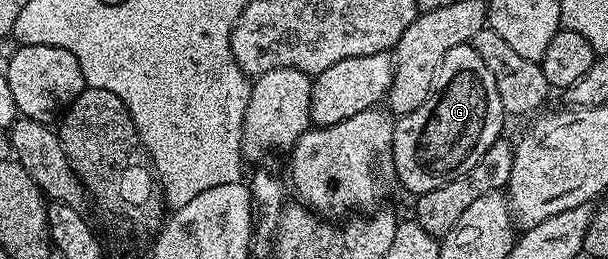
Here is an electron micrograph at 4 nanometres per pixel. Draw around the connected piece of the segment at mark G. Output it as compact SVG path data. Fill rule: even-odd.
M463 43L442 57L426 101L414 113L395 120L390 164L401 185L413 196L430 193L430 189L470 173L482 161L486 149L501 138L504 119L506 112L502 97L498 97L498 85L494 85L494 73L486 69L486 61L474 53L472 46Z

